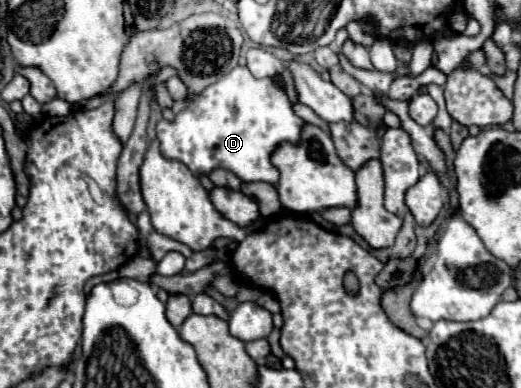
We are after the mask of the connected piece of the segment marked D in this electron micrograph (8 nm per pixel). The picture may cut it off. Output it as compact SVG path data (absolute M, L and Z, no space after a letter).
M235 67L217 83L209 85L199 97L187 103L185 111L177 113L173 121L161 119L157 123L157 139L161 141L161 153L169 159L177 159L185 163L191 173L209 173L215 167L223 167L233 171L241 181L267 181L271 185L277 183L277 169L271 165L269 155L281 141L299 141L303 121L293 113L291 101L275 85L273 79L255 79L247 67Z

